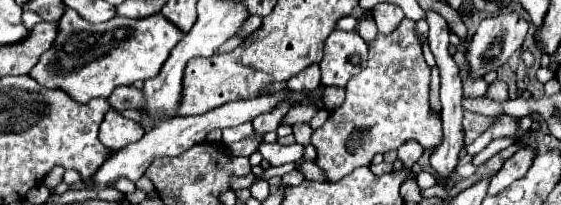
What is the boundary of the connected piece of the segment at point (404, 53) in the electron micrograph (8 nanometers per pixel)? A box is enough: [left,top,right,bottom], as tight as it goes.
[312,17,442,181]

